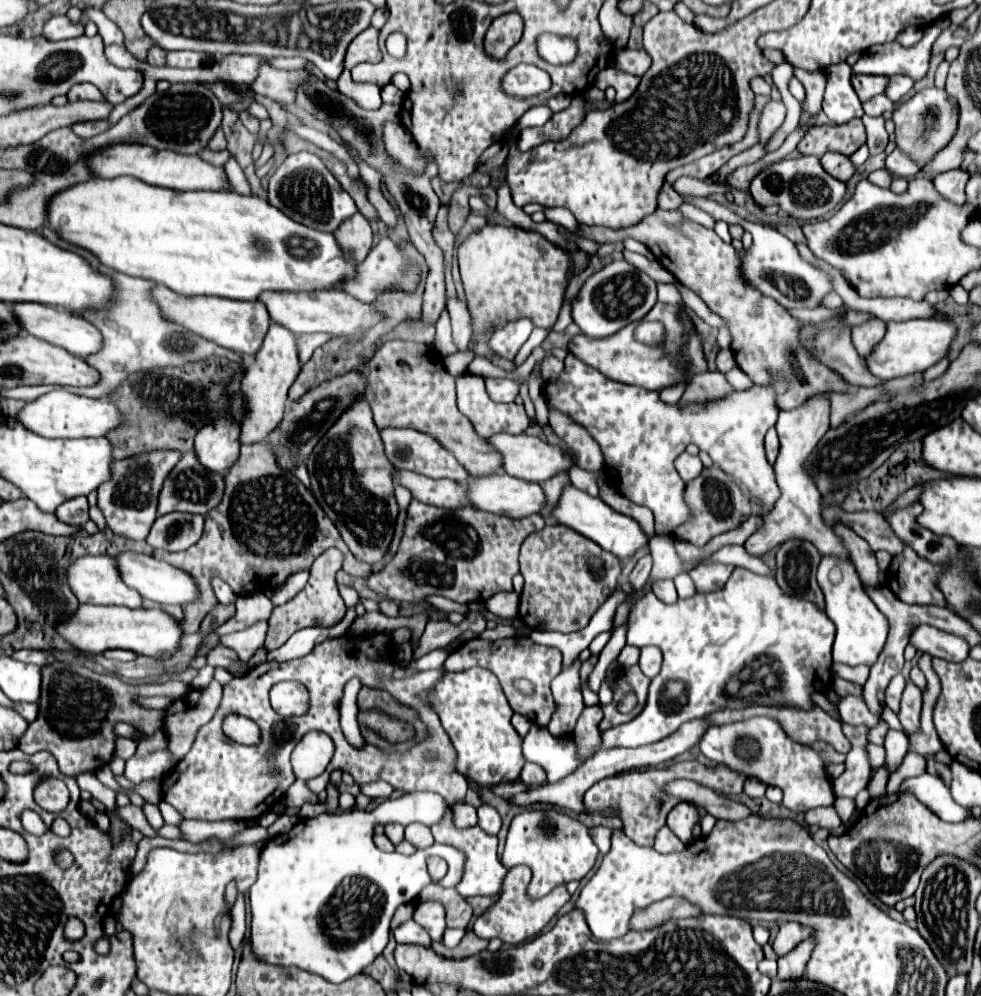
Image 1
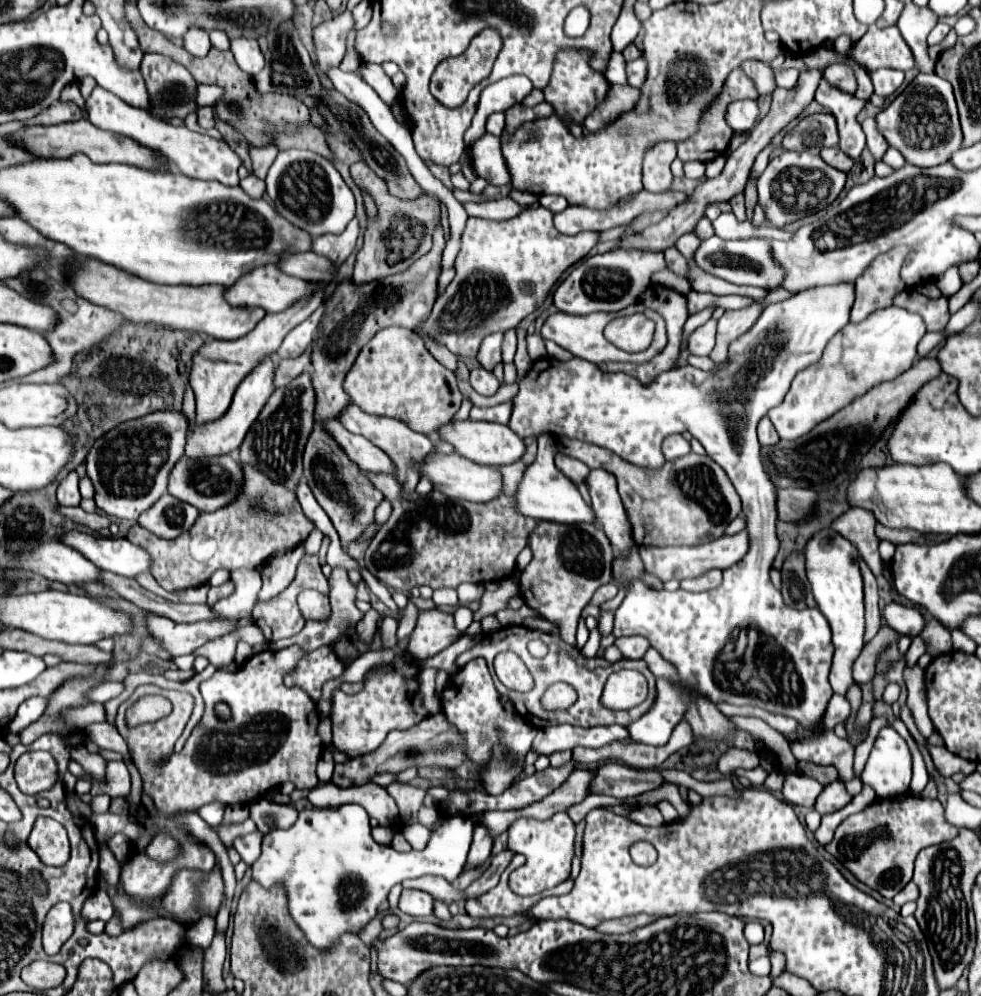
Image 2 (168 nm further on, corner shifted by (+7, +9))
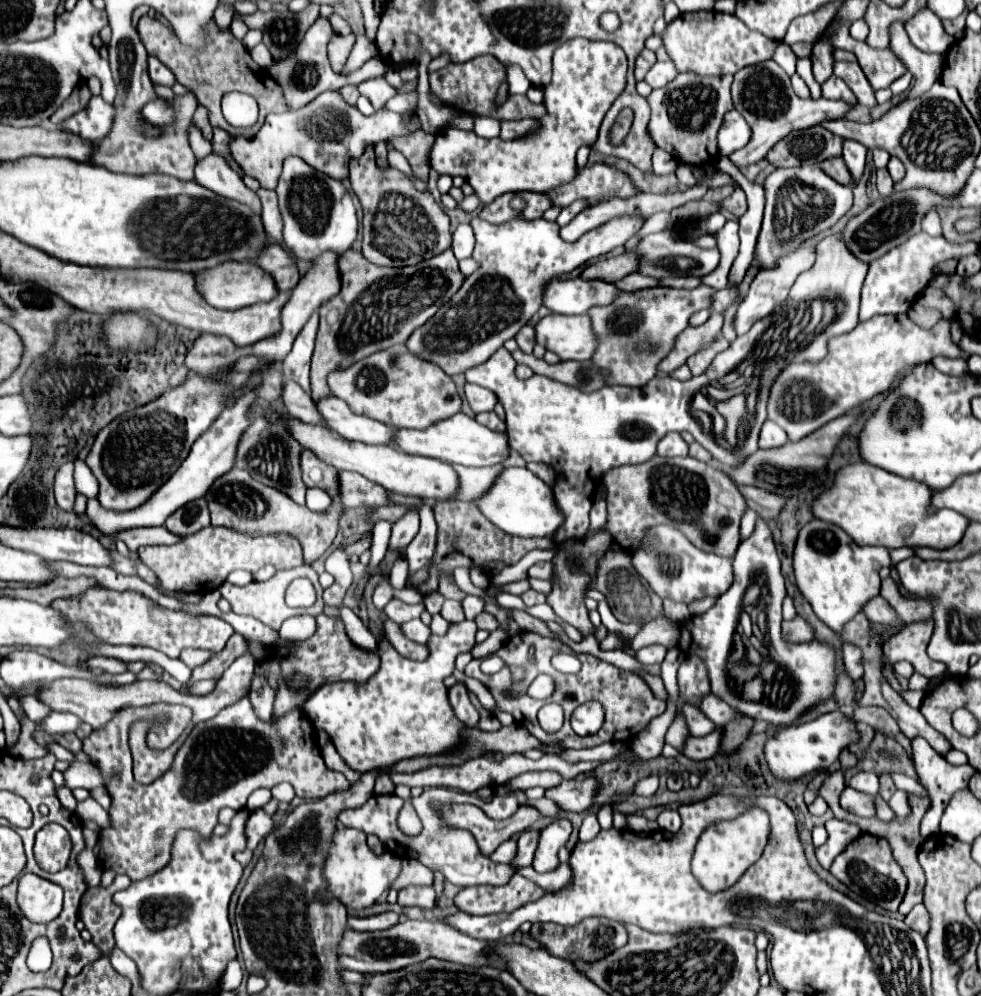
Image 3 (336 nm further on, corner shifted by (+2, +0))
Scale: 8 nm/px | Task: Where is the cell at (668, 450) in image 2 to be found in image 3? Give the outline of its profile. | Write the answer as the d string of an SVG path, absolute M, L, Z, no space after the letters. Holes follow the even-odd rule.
M672 432L664 436L658 444L658 456L672 458L672 456L688 456L688 444L682 440L680 434Z

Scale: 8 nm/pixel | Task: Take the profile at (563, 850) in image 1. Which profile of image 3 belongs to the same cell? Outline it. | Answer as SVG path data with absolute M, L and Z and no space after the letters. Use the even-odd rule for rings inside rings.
M556 818L552 824L548 824L546 828L540 830L534 864L532 864L536 872L544 874L544 872L552 872L560 866L558 850L566 846L570 834L572 834L572 824L564 818Z

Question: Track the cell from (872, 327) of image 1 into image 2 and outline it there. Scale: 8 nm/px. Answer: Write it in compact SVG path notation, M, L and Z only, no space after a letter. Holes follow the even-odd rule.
M895 247L875 259L871 267L855 281L855 305L851 309L851 321L859 323L869 313L893 305L893 299L907 285L899 279L903 259L913 247Z

